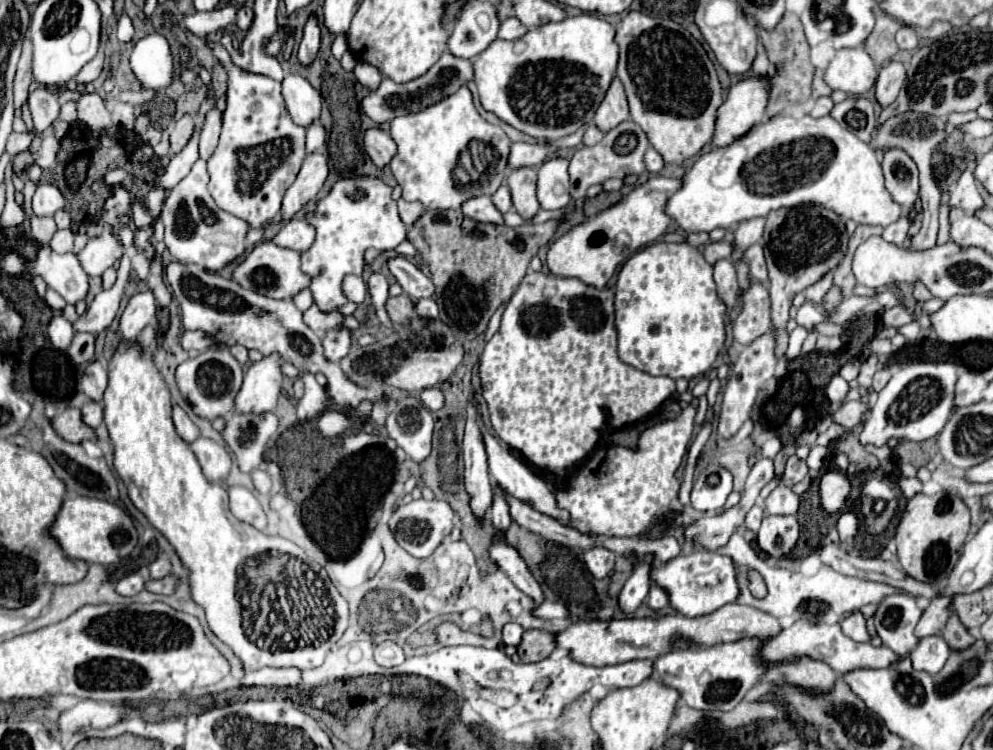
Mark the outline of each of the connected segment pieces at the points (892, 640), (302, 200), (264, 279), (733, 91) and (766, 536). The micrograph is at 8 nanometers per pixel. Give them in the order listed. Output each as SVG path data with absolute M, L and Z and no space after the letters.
M911 594L887 596L877 604L873 614L877 636L899 656L907 656L917 646L919 640L913 636L913 630L919 618L921 608Z
M315 152L309 154L303 160L303 166L295 178L295 182L289 186L289 190L283 196L283 206L281 206L281 220L291 220L297 212L301 212L309 200L317 196L321 190L325 178L327 178L327 160L323 154Z
M263 242L259 246L255 246L255 250L249 252L243 258L243 262L235 268L233 280L239 282L243 288L249 288L257 294L277 298L277 300L285 300L285 298L293 298L295 294L305 290L311 282L311 276L301 272L301 252L281 248L273 242Z
M771 74L765 78L743 78L729 88L727 100L717 110L713 144L717 148L733 144L763 120L771 90Z
M765 516L757 534L757 544L771 558L779 560L791 552L799 538L799 522L795 516Z

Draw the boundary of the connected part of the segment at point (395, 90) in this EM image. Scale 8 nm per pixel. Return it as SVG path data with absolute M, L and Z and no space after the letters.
M445 50L443 56L439 58L439 62L433 68L429 68L427 74L423 74L423 76L411 80L411 82L395 84L393 80L383 78L381 84L379 84L379 88L377 90L369 90L369 94L361 100L361 110L373 122L385 124L385 122L391 122L397 116L415 114L415 112L421 112L425 108L441 102L443 98L455 94L469 80L473 80L473 62L471 60L465 60L465 58L457 58L449 50Z

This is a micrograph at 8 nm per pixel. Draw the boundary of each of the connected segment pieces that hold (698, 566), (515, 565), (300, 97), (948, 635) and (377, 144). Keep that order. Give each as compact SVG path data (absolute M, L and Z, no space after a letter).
M695 550L691 554L679 554L677 558L663 562L661 566L653 566L649 572L651 582L659 584L669 594L669 604L685 616L703 616L715 612L717 608L737 602L741 596L741 588L737 584L737 570L729 556L717 552Z
M497 536L493 540L493 548L491 548L491 558L493 562L513 580L513 584L525 592L527 596L531 596L537 604L541 604L545 600L545 594L541 590L541 584L531 576L531 572L527 570L527 564L521 560L519 552L505 544L503 536Z
M287 74L283 80L283 98L295 124L309 128L321 116L321 94L299 74Z
M949 606L949 618L947 618L947 624L943 628L943 638L949 642L951 648L955 650L963 650L967 646L971 646L975 642L975 638L967 632L967 628L959 622L953 606Z
M377 128L367 130L363 144L365 144L365 152L371 156L373 164L379 170L389 166L391 160L395 158L395 154L397 154L397 144L393 142L393 138L385 130L377 130Z

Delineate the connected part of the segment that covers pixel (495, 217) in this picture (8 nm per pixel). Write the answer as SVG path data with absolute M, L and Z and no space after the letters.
M475 196L475 198L465 200L461 206L461 212L477 222L503 224L503 216L501 212L497 212L497 208L493 208L493 202L489 196Z

